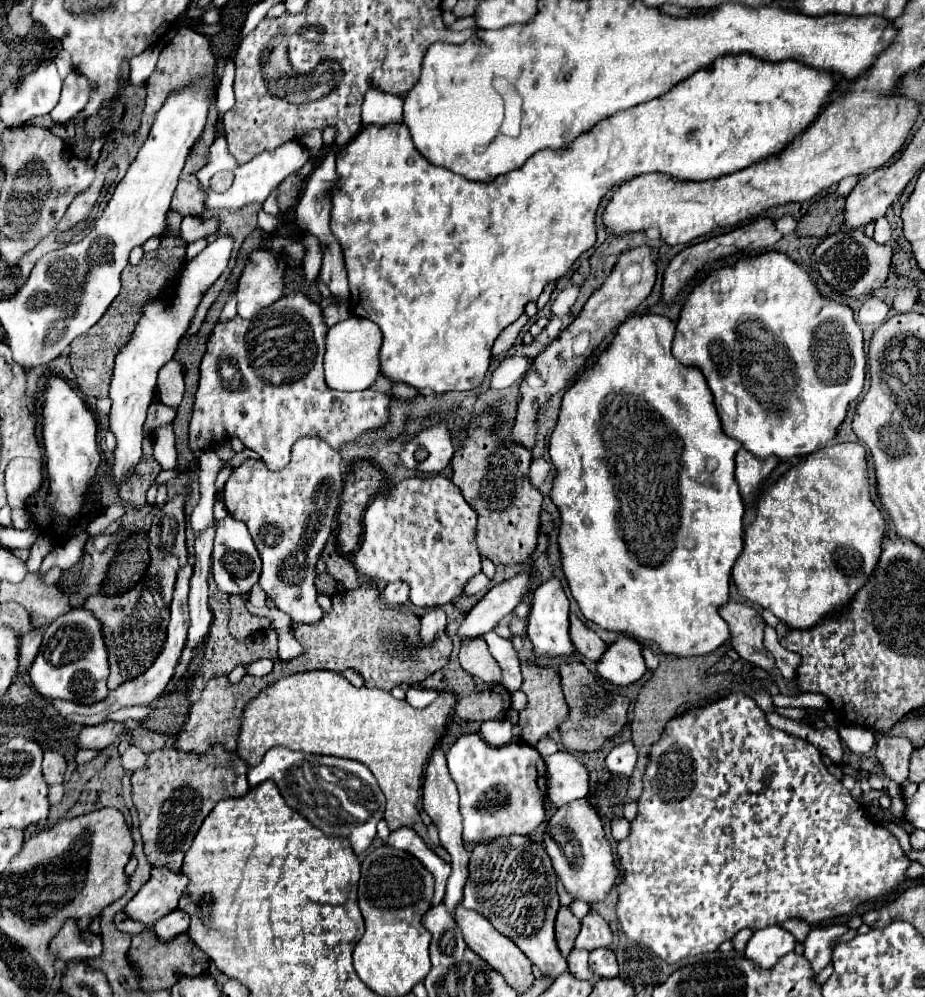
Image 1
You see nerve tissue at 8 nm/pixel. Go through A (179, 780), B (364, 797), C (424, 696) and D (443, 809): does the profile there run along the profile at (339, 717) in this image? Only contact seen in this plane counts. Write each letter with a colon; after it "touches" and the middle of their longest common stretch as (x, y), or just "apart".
A: touches (242, 759)
B: touches (337, 757)
C: touches (422, 707)
D: touches (423, 774)

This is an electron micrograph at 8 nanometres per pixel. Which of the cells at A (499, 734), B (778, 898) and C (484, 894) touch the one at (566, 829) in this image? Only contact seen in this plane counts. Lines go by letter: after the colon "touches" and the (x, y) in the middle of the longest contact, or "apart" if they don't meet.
A: apart
B: touches (619, 871)
C: touches (551, 862)

